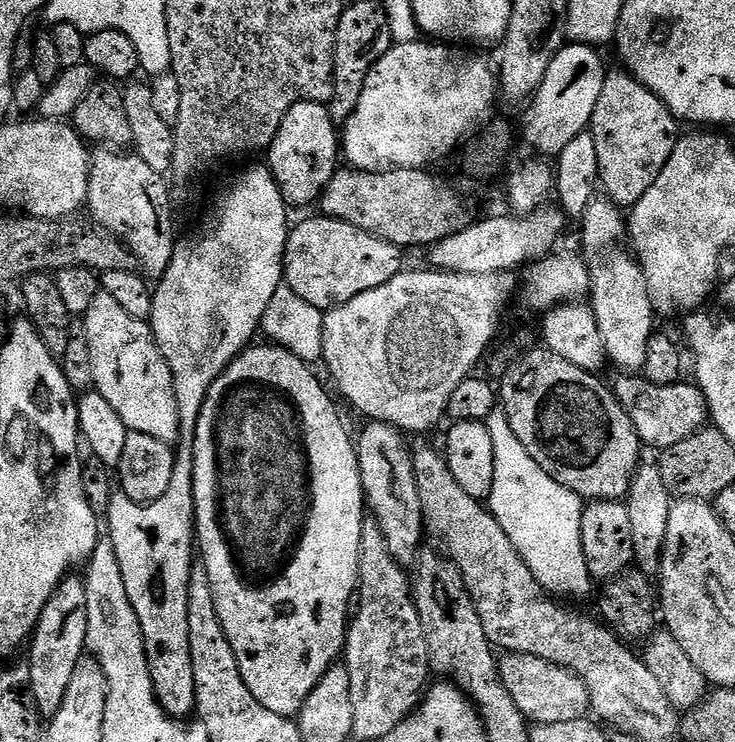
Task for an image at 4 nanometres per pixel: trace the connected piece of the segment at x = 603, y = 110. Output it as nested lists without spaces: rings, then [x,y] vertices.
[[[609,71],[605,75],[602,94],[598,94],[598,106],[594,106],[590,131],[594,150],[598,150],[598,180],[608,191],[607,199],[611,203],[617,206],[637,204],[642,194],[658,182],[662,166],[666,166],[670,154],[674,154],[674,146],[682,132],[679,126],[671,110],[631,71]]]

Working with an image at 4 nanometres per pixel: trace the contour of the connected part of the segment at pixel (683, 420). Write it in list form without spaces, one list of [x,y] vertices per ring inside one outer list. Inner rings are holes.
[[[620,374],[617,378],[614,398],[632,420],[641,445],[657,450],[673,448],[705,427],[709,419],[707,400],[695,383],[684,383],[650,384],[640,374]]]

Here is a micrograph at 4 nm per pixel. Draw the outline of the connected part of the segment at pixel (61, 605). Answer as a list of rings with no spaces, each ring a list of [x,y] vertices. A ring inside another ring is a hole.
[[[51,600],[43,610],[39,622],[30,638],[28,649],[28,685],[30,693],[39,713],[44,718],[50,718],[59,710],[65,698],[65,692],[69,688],[70,679],[73,677],[77,663],[85,655],[84,646],[87,647],[88,616],[84,604],[74,610],[70,602],[58,602]]]

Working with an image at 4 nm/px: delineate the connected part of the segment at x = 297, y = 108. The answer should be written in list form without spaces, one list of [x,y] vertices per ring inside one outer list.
[[[301,98],[297,104],[290,106],[290,110],[286,110],[286,114],[276,131],[276,137],[272,139],[266,152],[266,157],[268,156],[267,167],[276,179],[276,185],[280,188],[280,192],[284,195],[285,205],[291,206],[293,209],[295,209],[294,207],[300,208],[303,204],[310,203],[311,200],[312,203],[319,201],[324,187],[328,185],[332,175],[338,171],[338,163],[336,164],[336,156],[338,160],[337,125],[332,119],[331,111],[325,105],[323,108],[318,101],[308,99],[312,98]]]

